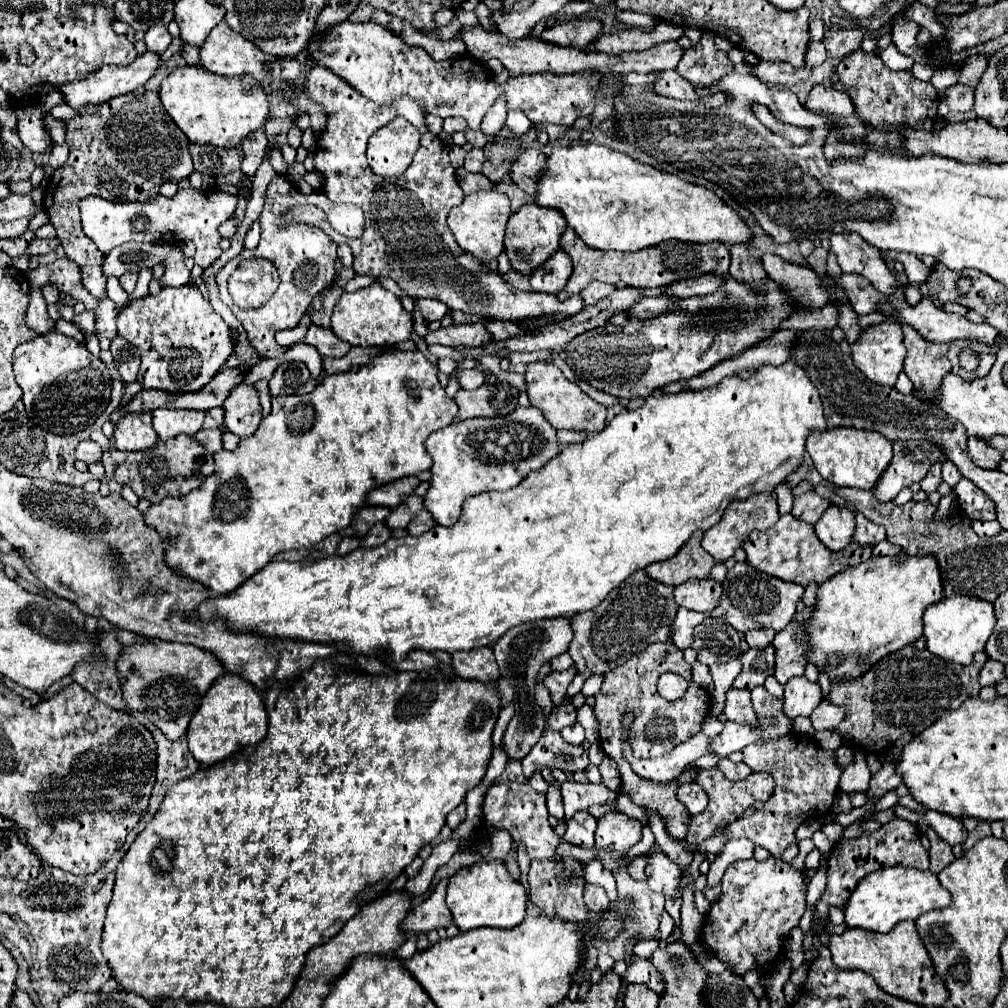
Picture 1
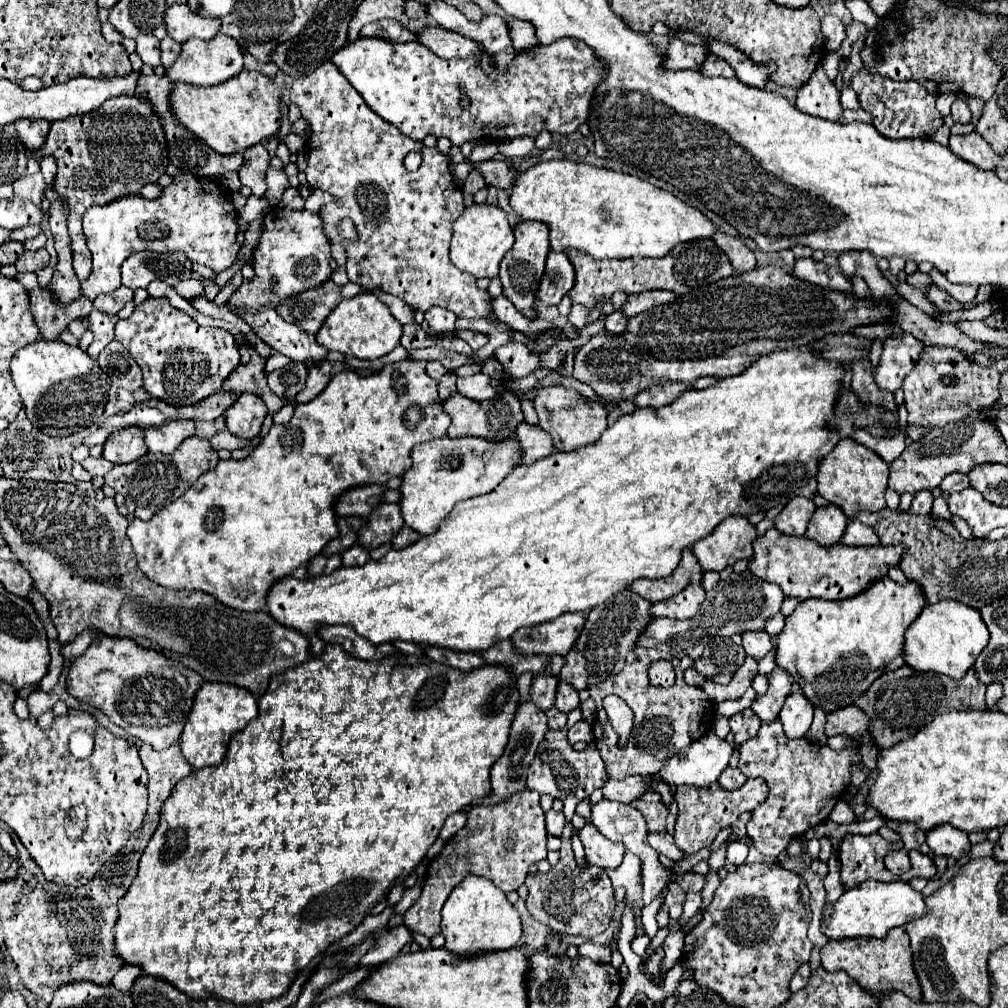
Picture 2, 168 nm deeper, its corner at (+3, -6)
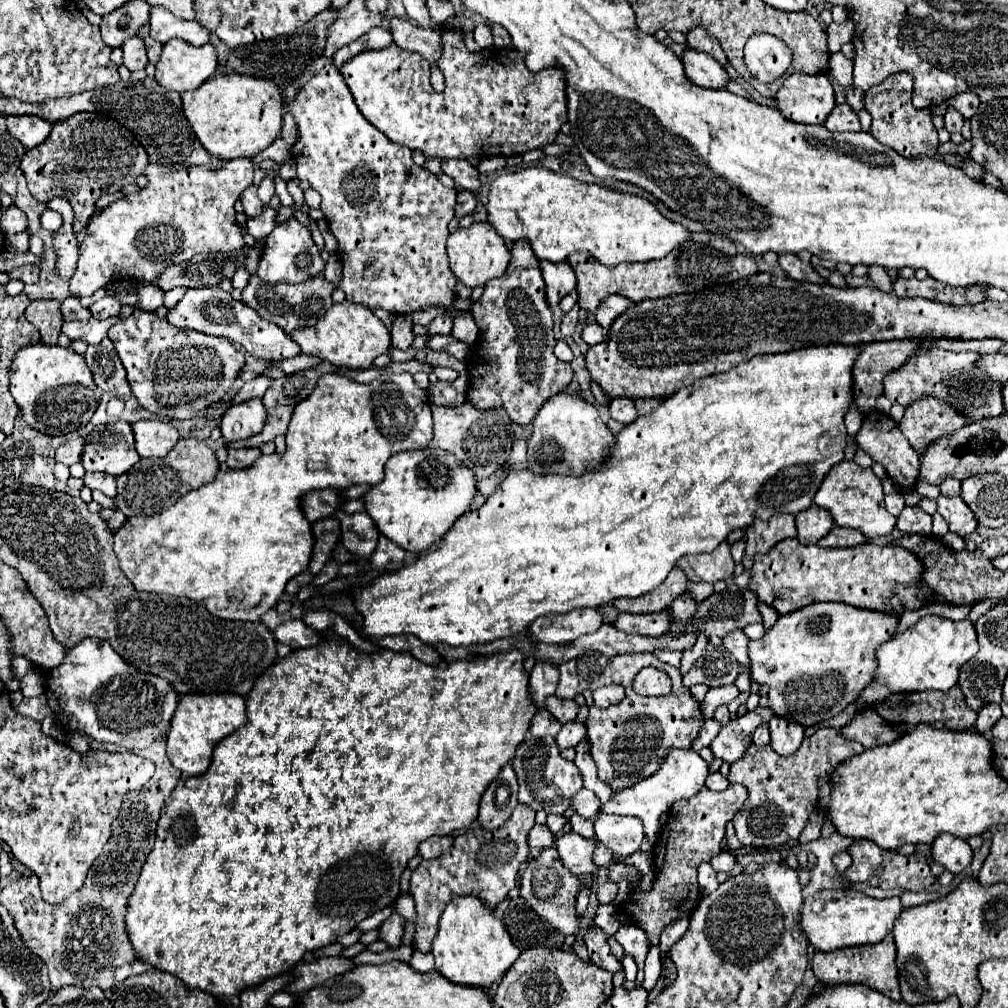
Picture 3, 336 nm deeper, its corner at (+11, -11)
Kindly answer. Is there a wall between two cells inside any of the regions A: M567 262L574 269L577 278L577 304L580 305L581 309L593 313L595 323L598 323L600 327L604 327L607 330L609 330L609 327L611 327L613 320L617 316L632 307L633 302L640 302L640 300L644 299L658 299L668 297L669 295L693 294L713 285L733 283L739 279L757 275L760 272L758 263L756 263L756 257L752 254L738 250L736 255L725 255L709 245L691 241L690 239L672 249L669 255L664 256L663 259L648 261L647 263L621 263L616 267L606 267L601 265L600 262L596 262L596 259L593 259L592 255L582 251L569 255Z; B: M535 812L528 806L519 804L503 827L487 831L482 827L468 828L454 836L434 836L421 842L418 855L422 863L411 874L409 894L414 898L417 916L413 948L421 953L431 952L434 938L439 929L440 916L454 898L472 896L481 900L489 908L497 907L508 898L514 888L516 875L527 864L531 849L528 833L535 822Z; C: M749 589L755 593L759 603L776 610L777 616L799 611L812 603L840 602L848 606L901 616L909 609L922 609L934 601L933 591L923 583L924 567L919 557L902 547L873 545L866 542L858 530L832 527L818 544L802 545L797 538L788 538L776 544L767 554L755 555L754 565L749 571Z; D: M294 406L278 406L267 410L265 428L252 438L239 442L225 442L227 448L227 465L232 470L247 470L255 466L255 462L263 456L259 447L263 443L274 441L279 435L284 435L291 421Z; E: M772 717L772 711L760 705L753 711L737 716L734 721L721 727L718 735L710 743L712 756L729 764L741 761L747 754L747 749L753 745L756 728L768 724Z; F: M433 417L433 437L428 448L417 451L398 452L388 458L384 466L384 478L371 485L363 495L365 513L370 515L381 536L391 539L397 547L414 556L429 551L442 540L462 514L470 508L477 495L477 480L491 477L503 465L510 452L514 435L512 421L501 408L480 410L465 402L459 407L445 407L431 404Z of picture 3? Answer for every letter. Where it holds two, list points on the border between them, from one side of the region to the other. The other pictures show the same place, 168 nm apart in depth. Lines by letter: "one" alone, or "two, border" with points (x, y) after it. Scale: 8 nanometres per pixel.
A: two, border (633, 301), (621, 294), (612, 293), (606, 296), (593, 312)
B: two, border (454, 836), (450, 848), (440, 858), (432, 861), (422, 860)
C: two, border (865, 542), (847, 547), (823, 547), (816, 544)
D: two, border (227, 448), (243, 447), (258, 448)
E: one
F: two, border (428, 448), (446, 450), (459, 463), (463, 463), (472, 472), (476, 480)

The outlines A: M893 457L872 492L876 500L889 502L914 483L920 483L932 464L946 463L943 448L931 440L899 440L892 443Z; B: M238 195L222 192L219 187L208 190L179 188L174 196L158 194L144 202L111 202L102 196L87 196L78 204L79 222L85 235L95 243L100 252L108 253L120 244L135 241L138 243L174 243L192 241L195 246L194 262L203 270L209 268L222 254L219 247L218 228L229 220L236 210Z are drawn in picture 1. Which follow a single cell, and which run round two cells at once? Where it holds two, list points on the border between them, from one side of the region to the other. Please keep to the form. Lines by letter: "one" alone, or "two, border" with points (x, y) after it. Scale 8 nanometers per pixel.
A: one
B: one

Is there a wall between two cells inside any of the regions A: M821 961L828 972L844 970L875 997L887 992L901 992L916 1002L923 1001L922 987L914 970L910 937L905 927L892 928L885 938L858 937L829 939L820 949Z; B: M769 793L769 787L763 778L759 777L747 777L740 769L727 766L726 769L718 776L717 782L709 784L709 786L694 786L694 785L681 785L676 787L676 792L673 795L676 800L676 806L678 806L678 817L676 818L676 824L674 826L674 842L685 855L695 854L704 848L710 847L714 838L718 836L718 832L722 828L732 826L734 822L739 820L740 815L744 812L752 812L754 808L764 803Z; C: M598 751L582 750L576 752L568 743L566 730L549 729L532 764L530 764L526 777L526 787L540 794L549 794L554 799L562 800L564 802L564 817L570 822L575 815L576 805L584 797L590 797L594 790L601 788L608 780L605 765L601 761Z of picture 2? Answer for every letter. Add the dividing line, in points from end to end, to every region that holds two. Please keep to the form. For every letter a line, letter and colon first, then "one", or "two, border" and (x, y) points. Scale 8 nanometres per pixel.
A: one
B: two, border (747, 777), (735, 789), (725, 789), (716, 782)
C: one

